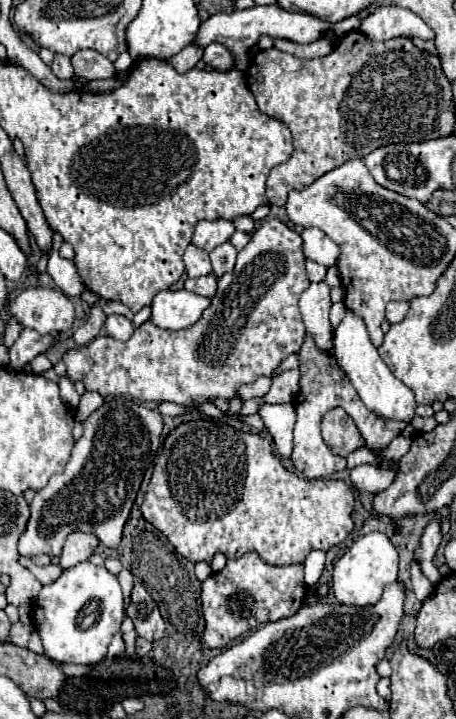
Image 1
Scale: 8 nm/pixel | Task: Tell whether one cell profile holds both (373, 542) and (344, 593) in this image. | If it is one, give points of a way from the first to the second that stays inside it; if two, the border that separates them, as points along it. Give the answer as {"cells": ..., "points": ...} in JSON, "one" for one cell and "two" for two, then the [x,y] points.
{"cells":"one","points":[[371,558],[363,569]]}

